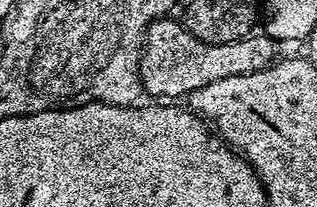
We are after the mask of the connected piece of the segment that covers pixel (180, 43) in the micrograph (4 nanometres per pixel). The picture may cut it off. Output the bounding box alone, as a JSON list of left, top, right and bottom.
[138,17,276,100]

